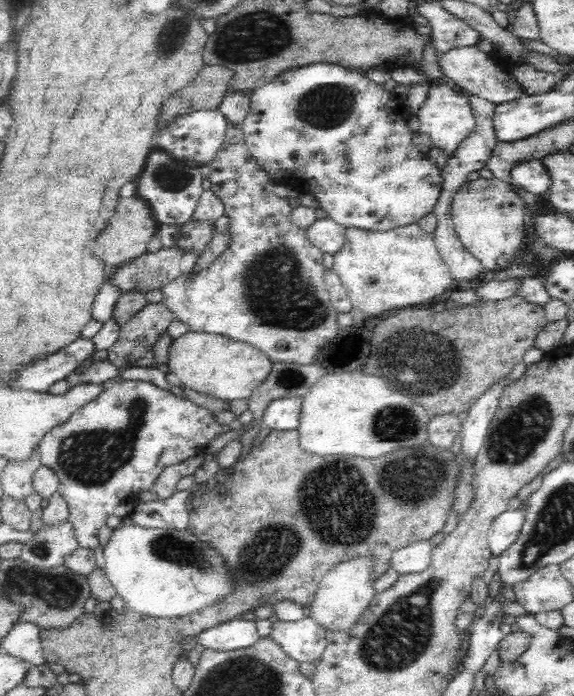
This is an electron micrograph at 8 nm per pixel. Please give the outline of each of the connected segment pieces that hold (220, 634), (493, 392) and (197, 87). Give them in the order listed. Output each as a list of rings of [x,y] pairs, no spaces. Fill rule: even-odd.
[[[232,620],[232,622],[210,628],[210,632],[206,632],[206,636],[202,636],[202,648],[232,652],[232,650],[250,648],[258,640],[260,640],[260,634],[258,634],[256,622]]]
[[[510,374],[490,382],[488,388],[476,398],[472,408],[468,410],[468,420],[462,426],[464,454],[478,456],[478,450],[480,450],[482,440],[488,432],[488,426],[500,408],[500,398],[502,398],[504,390],[508,388],[508,380],[510,380]]]
[[[204,64],[194,80],[190,80],[184,88],[174,92],[170,100],[166,100],[160,116],[160,128],[166,124],[166,120],[170,122],[184,112],[220,110],[234,78],[236,72],[226,64]]]

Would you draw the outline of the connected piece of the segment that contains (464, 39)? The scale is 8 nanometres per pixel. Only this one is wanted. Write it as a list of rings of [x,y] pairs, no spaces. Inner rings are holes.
[[[420,2],[418,10],[428,18],[428,26],[432,26],[432,38],[438,60],[444,58],[450,50],[456,48],[472,48],[478,46],[484,36],[472,28],[466,20],[456,18],[452,12],[448,12],[440,2]]]

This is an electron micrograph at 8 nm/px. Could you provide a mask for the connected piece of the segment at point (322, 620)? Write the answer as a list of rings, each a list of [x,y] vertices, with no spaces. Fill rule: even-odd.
[[[354,560],[350,564],[336,566],[320,584],[318,596],[310,608],[310,618],[324,626],[324,630],[346,630],[358,616],[370,608],[372,600],[376,598],[374,584],[370,584],[370,568],[362,560]]]

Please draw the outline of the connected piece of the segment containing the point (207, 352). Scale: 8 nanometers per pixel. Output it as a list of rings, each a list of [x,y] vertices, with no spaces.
[[[186,332],[176,338],[168,354],[170,372],[180,380],[180,386],[188,386],[196,392],[222,398],[238,400],[250,398],[256,386],[260,386],[272,372],[272,360],[248,342],[238,342],[228,336],[216,336],[208,332]]]

